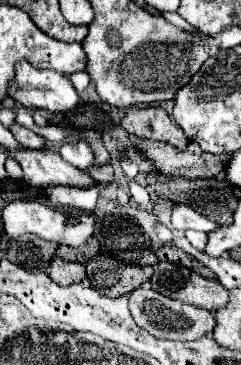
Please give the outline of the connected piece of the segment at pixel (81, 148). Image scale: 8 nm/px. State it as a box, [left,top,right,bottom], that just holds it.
[59,140,93,170]

